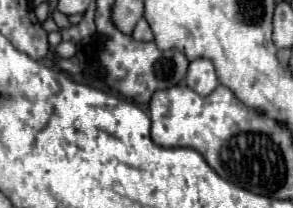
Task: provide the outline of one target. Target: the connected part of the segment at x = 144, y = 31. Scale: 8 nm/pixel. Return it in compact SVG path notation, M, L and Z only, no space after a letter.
M141 18L141 20L137 22L137 26L135 26L135 30L133 30L133 38L135 38L135 40L145 40L145 42L153 40L153 32L151 32L151 28L149 28L149 24L147 24L145 18Z

